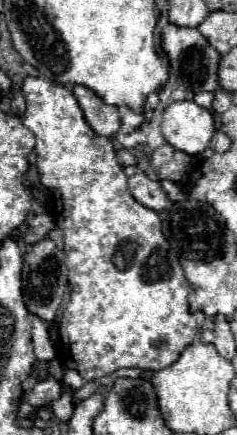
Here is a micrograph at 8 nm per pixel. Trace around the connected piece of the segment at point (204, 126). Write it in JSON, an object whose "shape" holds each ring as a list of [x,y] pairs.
{"shape":[[[194,100],[172,102],[164,110],[162,132],[168,144],[186,154],[202,154],[214,136],[214,116]]]}

